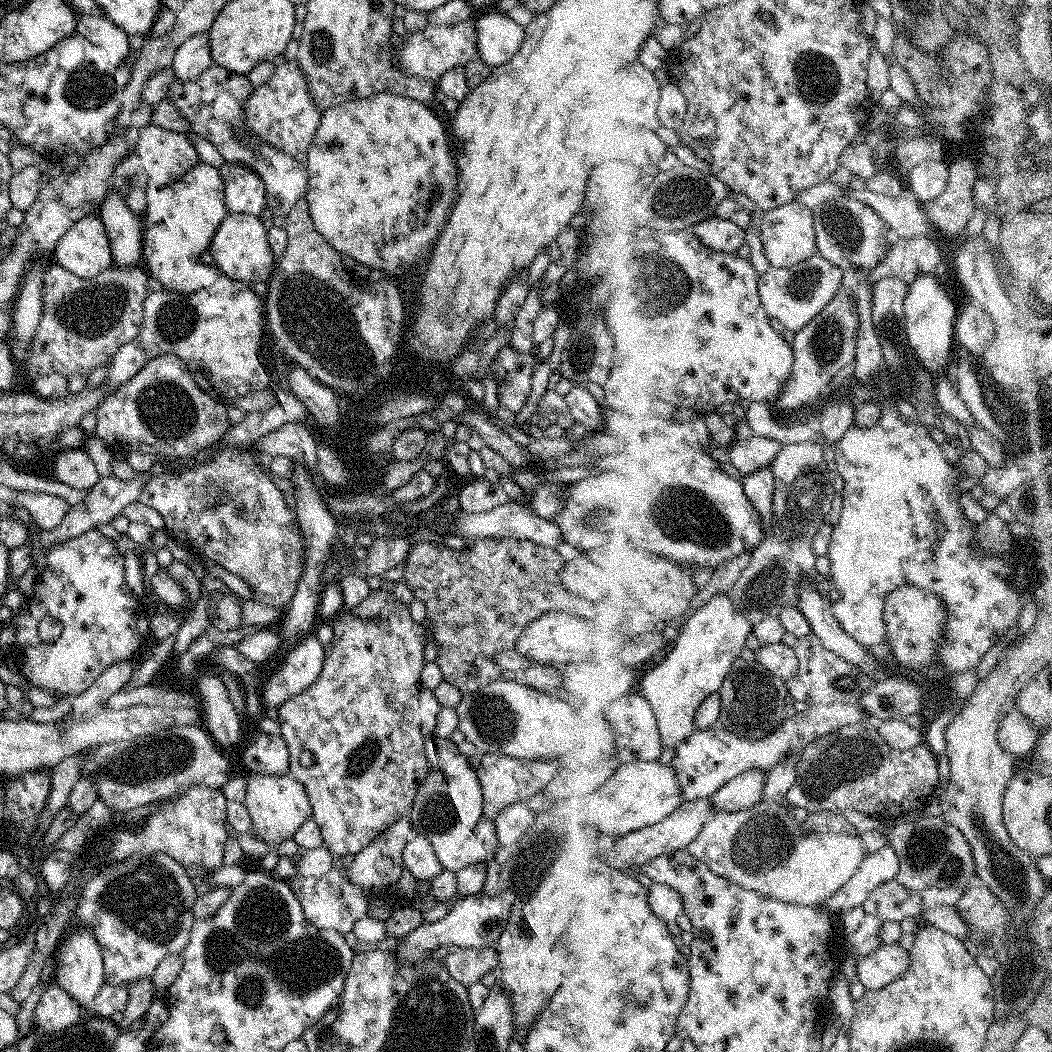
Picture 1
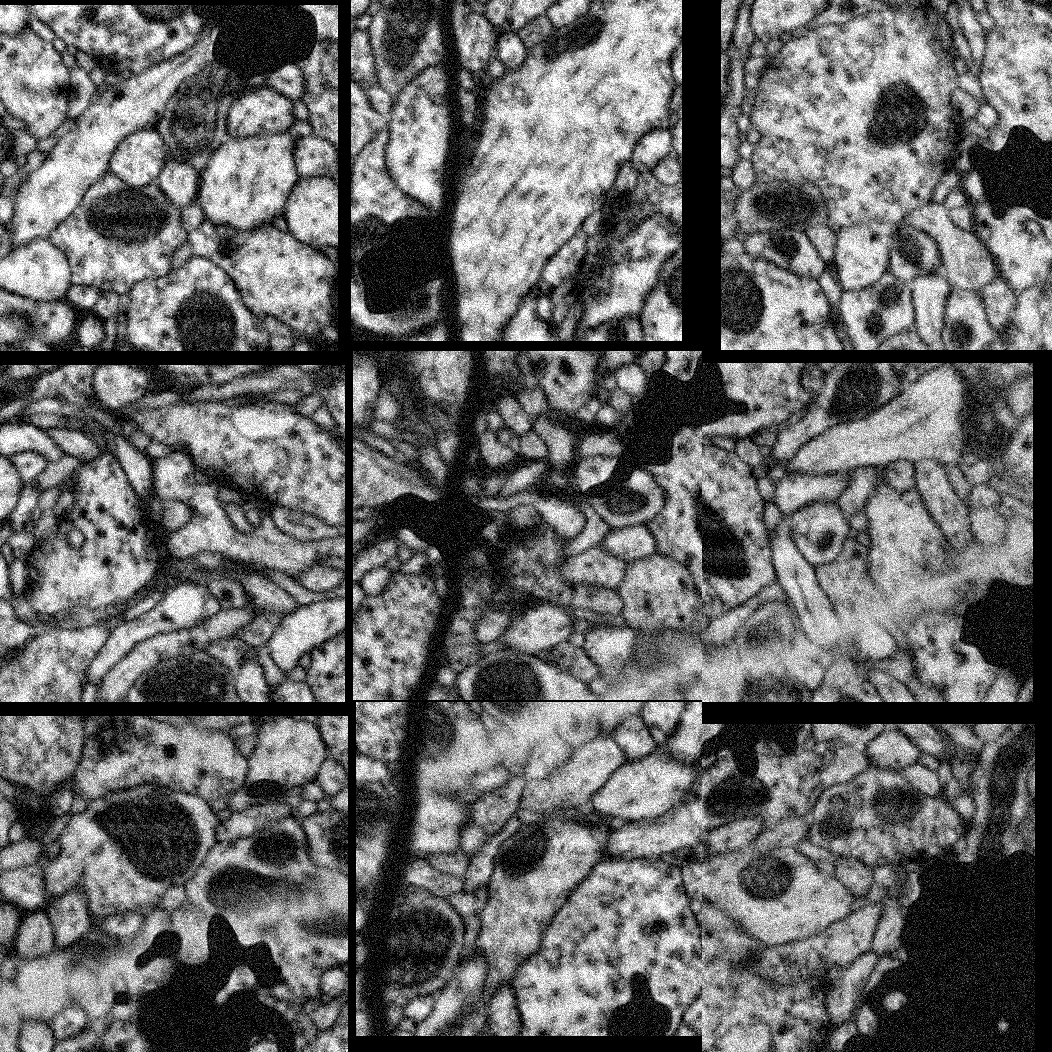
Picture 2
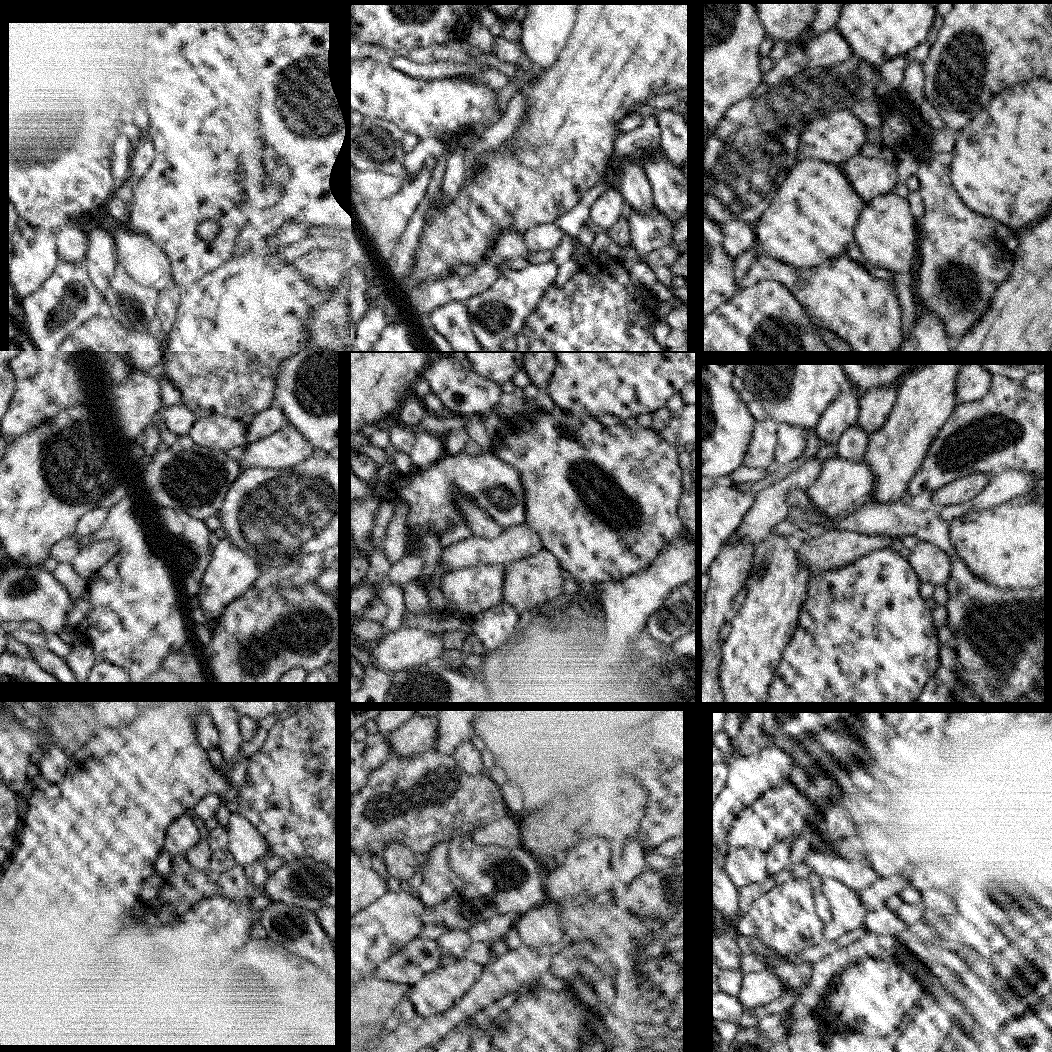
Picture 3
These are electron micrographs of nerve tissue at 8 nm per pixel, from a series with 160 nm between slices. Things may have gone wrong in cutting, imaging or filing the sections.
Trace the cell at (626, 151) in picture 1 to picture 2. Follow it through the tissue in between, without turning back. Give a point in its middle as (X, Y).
(725, 142)

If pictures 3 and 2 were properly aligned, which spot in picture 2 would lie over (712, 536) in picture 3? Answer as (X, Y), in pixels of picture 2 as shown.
(470, 836)

